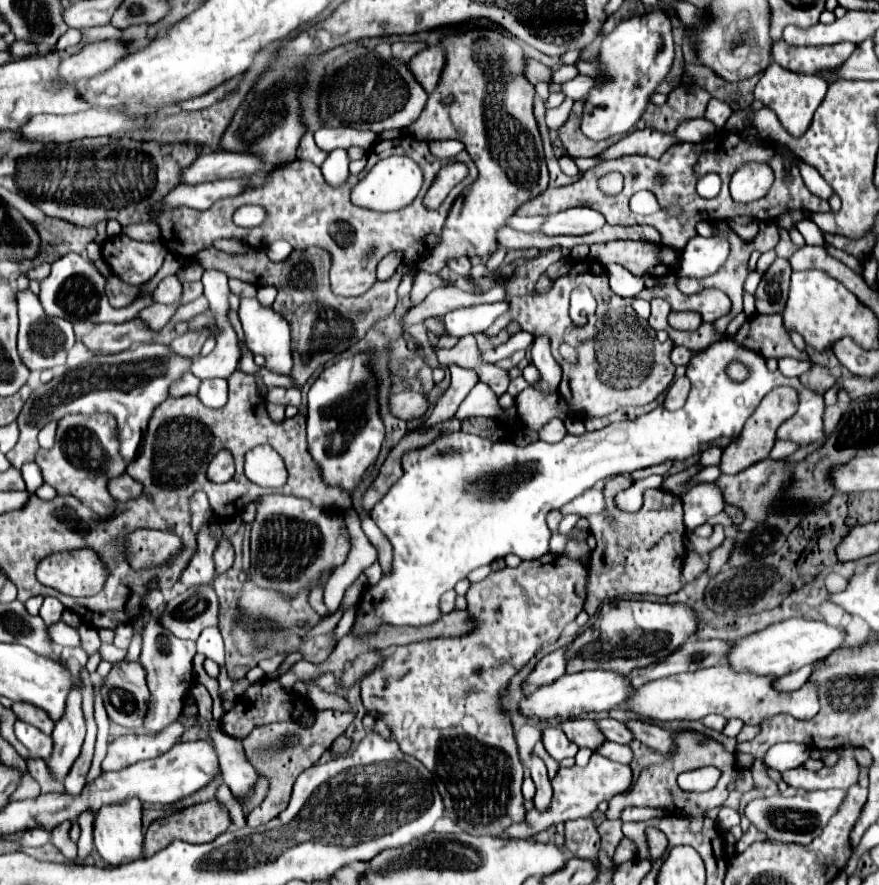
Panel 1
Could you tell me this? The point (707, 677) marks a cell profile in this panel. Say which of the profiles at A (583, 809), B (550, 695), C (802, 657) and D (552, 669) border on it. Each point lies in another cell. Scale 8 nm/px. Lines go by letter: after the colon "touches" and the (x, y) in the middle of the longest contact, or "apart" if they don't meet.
A: apart
B: touches (632, 695)
C: touches (751, 670)
D: apart

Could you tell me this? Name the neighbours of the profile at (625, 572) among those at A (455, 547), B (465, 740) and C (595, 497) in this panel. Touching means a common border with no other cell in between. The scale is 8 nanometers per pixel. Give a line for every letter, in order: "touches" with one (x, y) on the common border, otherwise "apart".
A: touches (615, 476)
B: touches (585, 588)
C: touches (606, 509)

